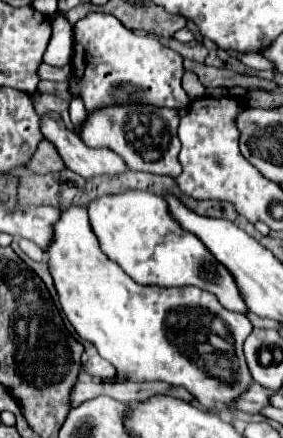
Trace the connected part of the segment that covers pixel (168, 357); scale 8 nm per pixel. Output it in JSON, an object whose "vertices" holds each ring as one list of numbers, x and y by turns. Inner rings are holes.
{"vertices":[[71,206,71,208,67,208,67,210,61,212,61,220,55,224,55,242,51,244,51,250,47,250,47,254,49,254,49,270,51,270,51,276,53,276,53,280,55,280,55,288,57,288,59,302,61,302,61,308,63,308,65,316,69,318,69,322,71,322,73,328,77,330,77,334,79,334,83,340,93,342,95,348,97,348,97,352,99,352,107,362,113,364,113,368,115,368,115,378,117,378,119,382,167,382,167,384,171,384,171,386,183,386,183,388,187,388,187,392,193,394,193,398,195,398,203,408,207,408,207,410,231,408,231,404,233,404,241,394,245,394,245,392,249,390,253,378,251,378,251,372,249,372,249,368,247,368,245,354,243,354,243,340,245,340,245,338,251,334,251,330,253,330,249,318,243,316,243,314,235,314,235,312,225,310,213,294,209,294,209,292,205,292,205,290,199,290,199,288,193,288,193,286,189,286,189,288,157,288,157,286,151,288,151,286,141,286,141,284,137,284,131,276,127,276,127,274,123,272,123,268,121,268,117,262,113,262,111,258,107,258,107,254,101,250,101,246,99,246,99,242,97,242,97,238,95,238,95,234,93,234,93,230,91,230,91,226,89,226,87,208],[217,320,223,322,223,328,213,326]]}

